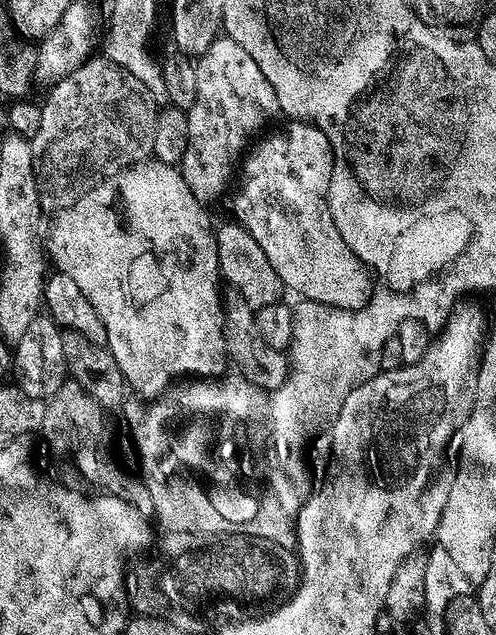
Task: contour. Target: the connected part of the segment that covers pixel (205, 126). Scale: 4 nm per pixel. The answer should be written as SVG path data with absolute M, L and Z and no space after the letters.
M226 34L220 35L213 46L209 46L209 50L198 57L194 67L197 96L192 108L186 111L189 142L181 161L181 171L195 197L201 202L208 202L218 192L226 190L231 175L232 180L236 175L245 149L264 131L262 128L267 120L280 115L280 110L277 94L265 74L261 74L257 62L253 62L243 47Z

